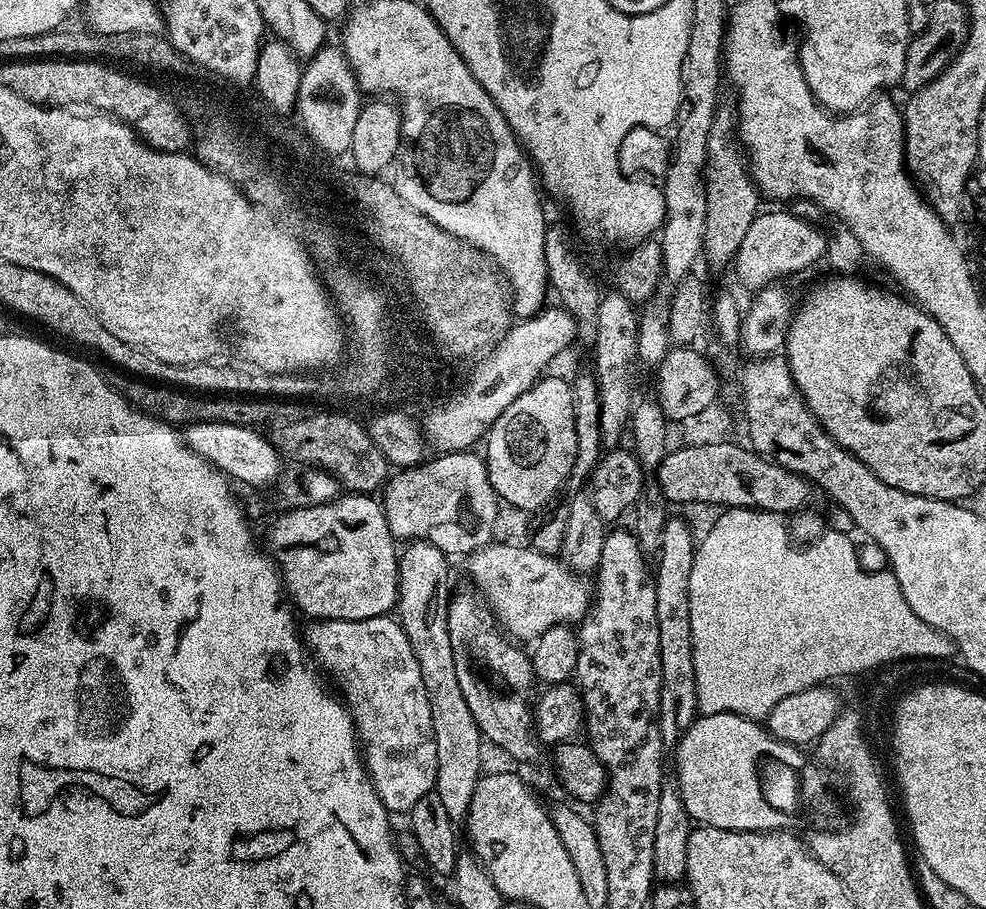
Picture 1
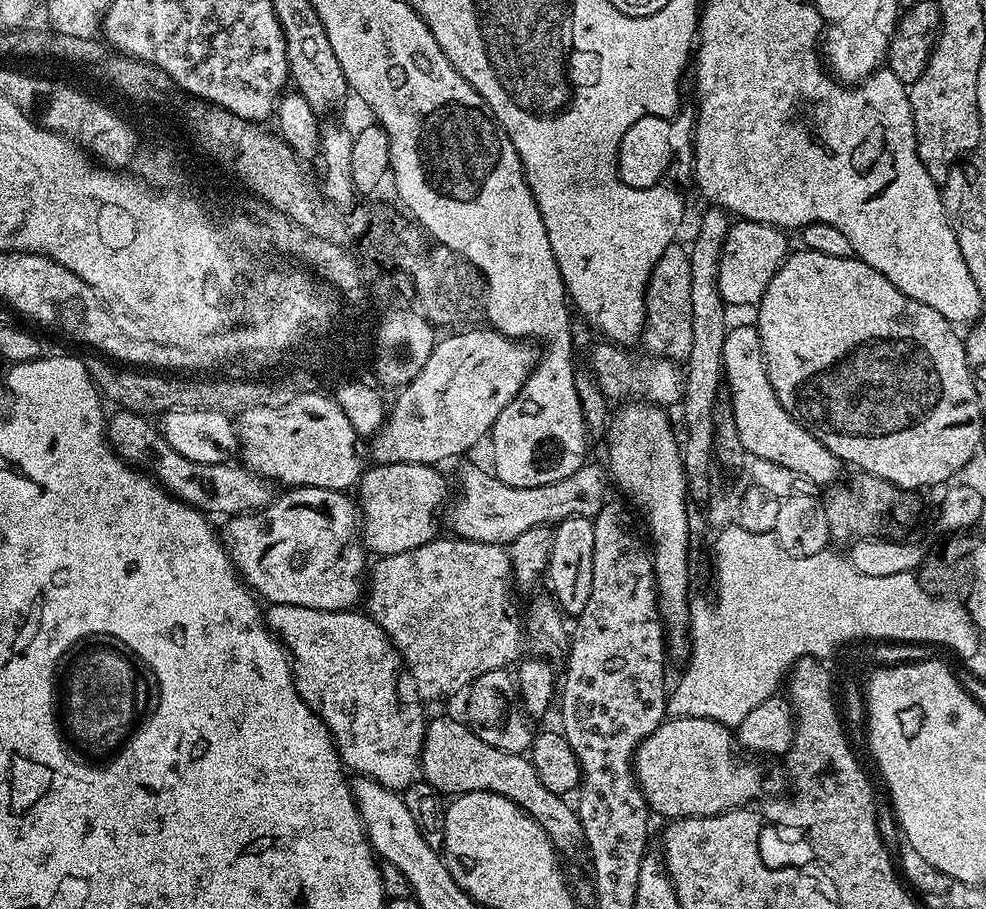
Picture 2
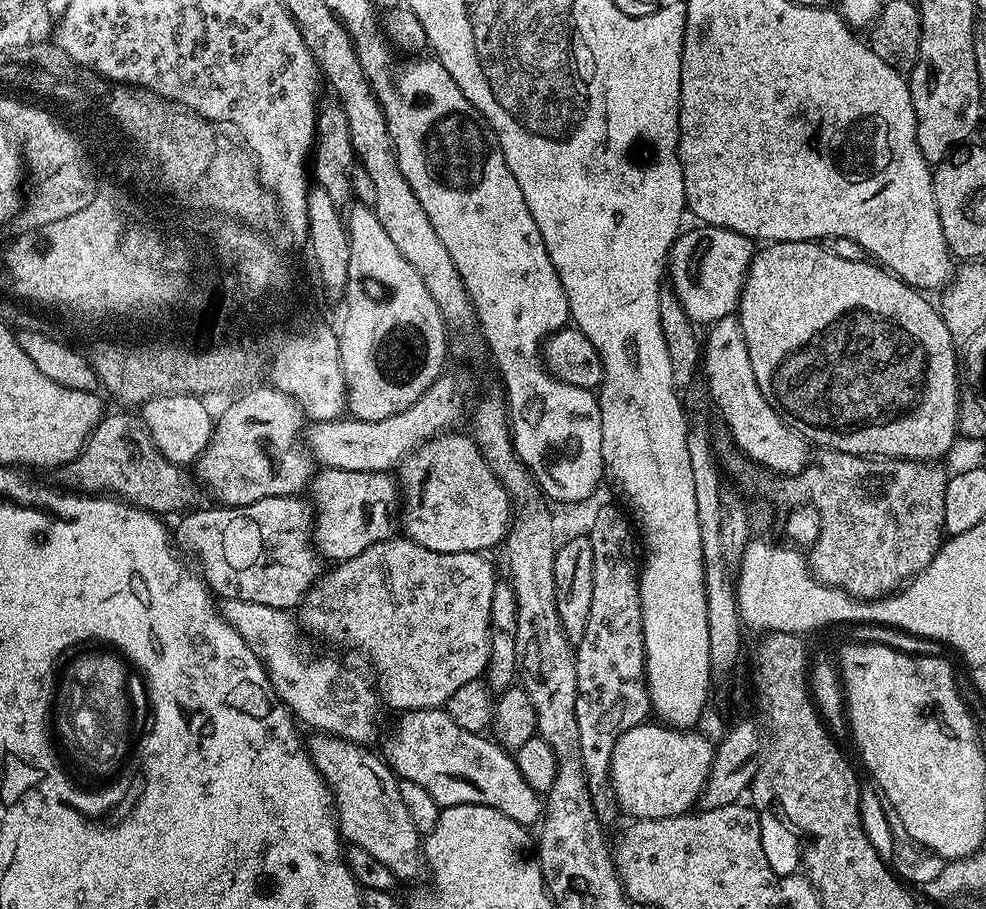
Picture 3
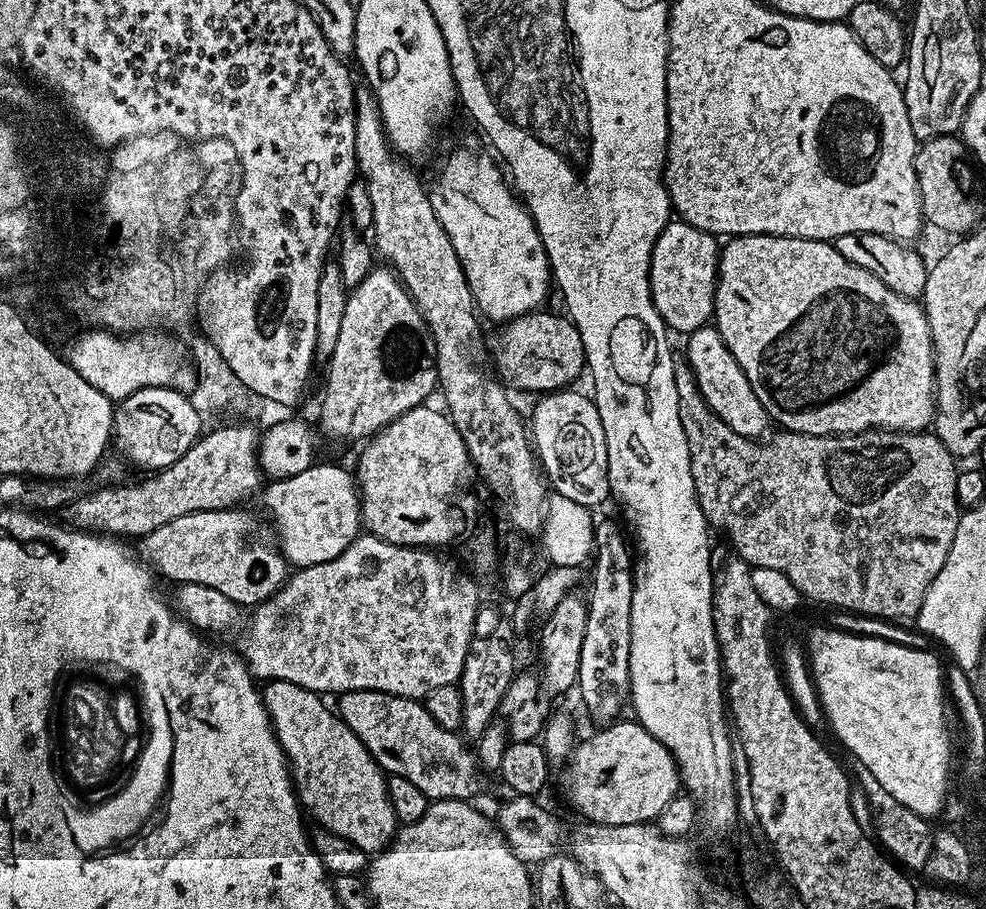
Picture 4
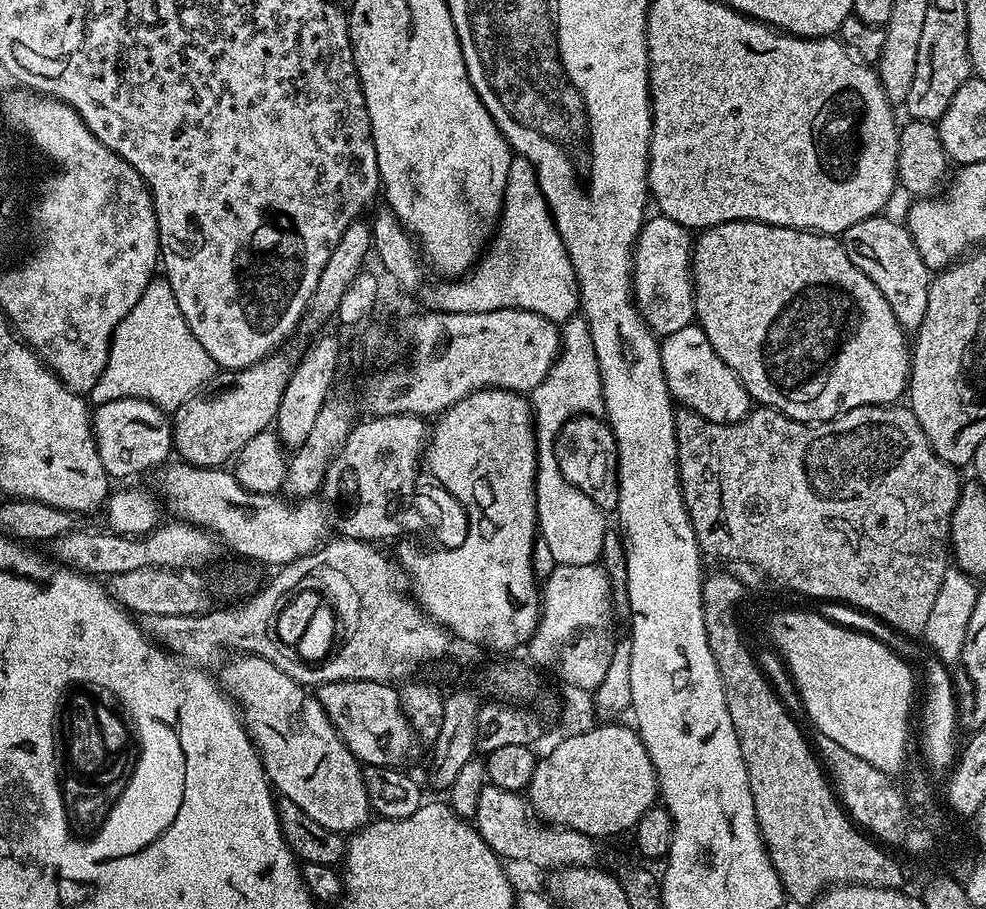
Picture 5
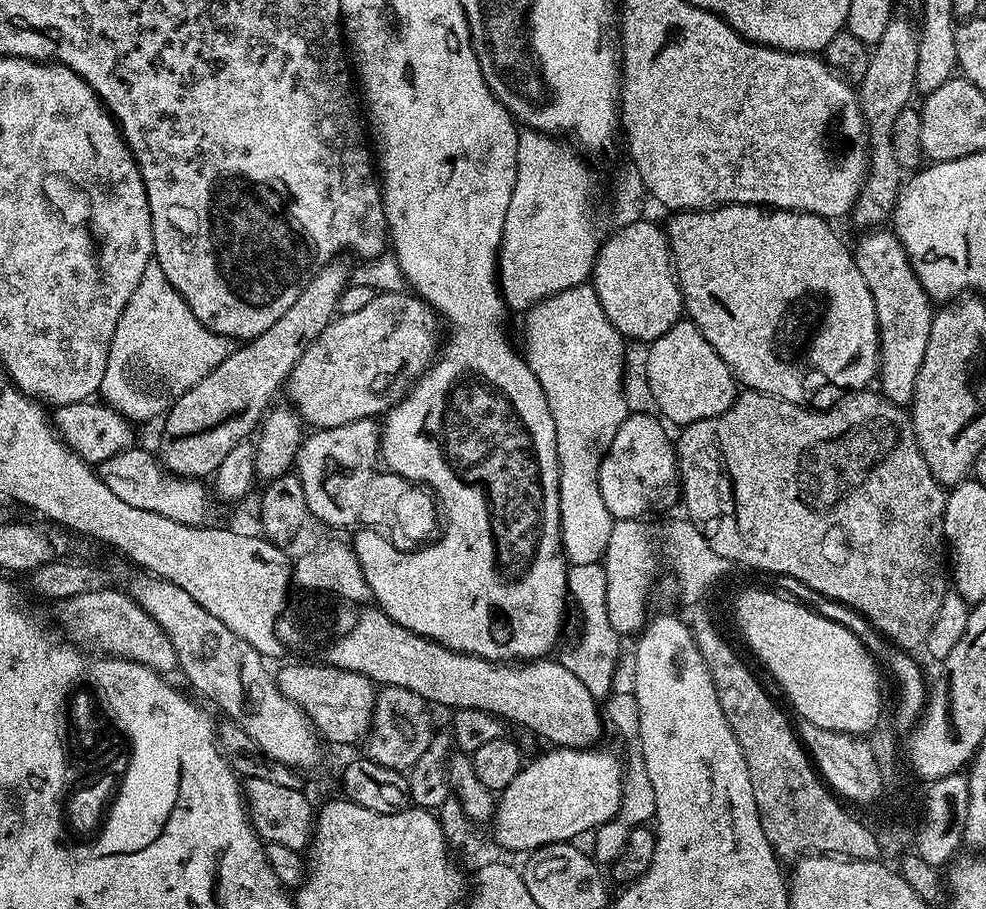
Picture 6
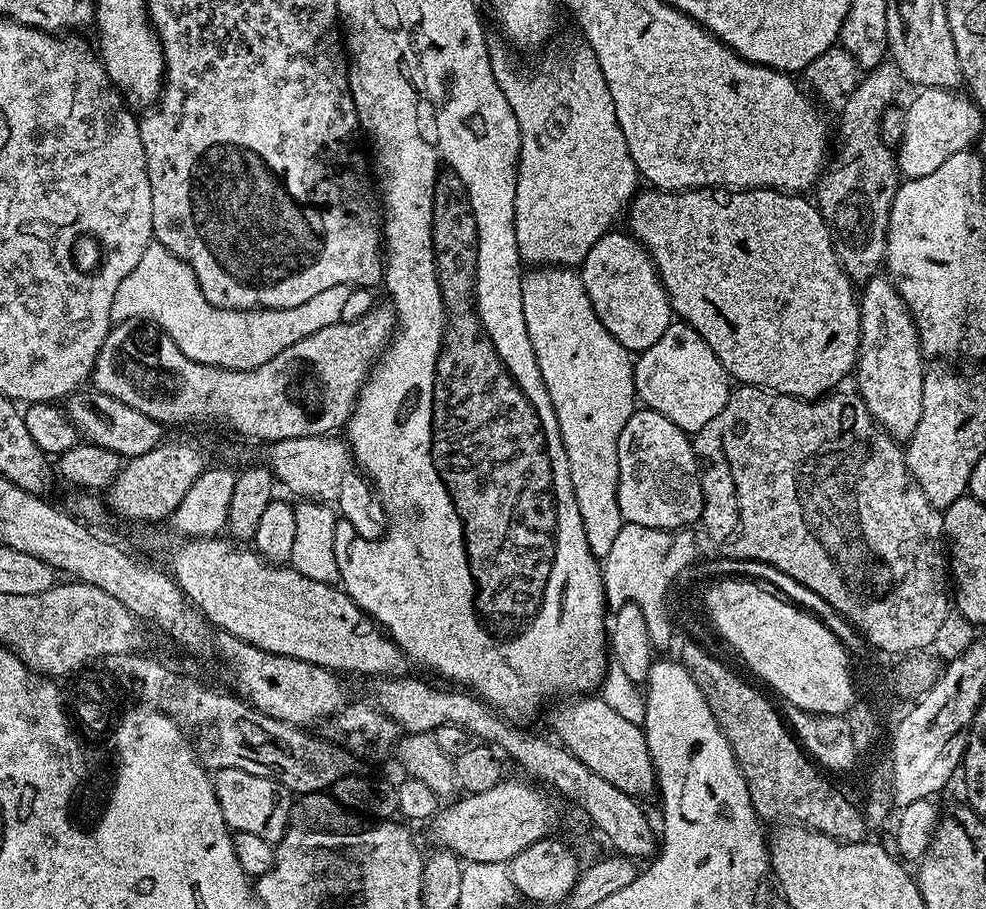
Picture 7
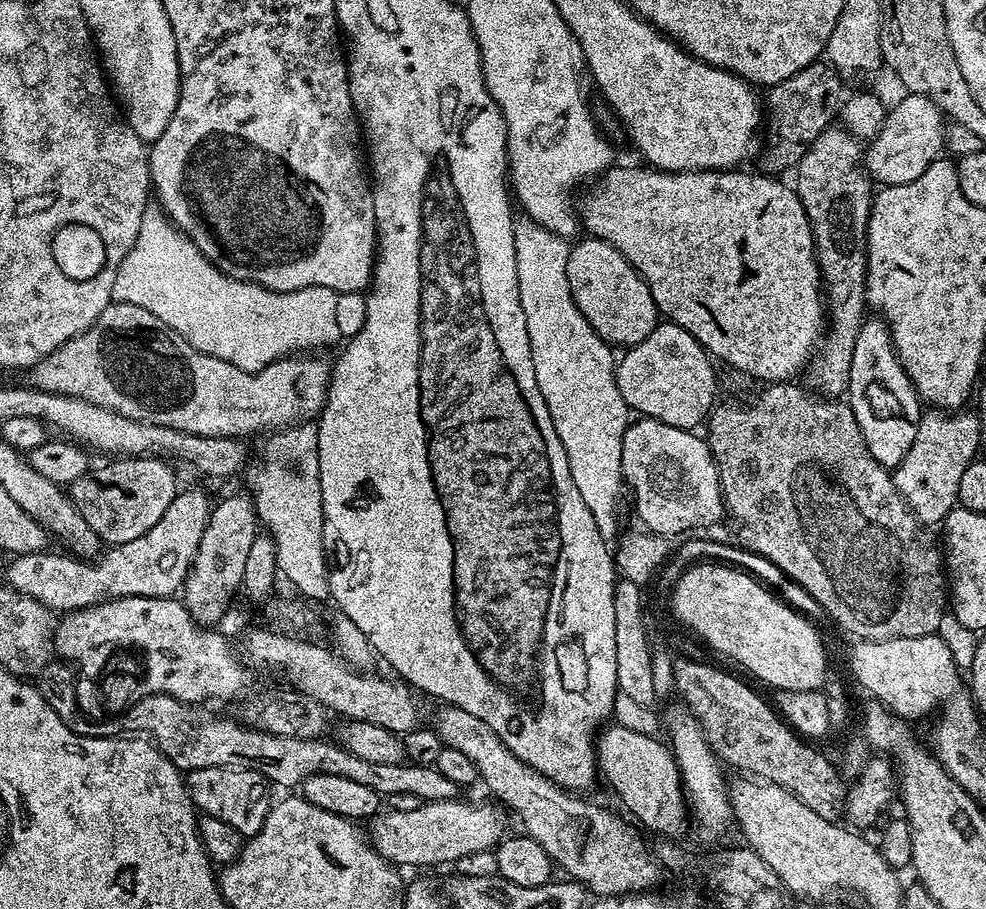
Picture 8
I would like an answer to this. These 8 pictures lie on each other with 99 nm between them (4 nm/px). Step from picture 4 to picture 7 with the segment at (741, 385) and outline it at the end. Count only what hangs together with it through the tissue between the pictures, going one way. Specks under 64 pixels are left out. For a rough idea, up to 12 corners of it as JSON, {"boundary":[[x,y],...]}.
{"boundary":[[687,322],[635,357],[637,401],[689,434],[718,415],[728,369]]}

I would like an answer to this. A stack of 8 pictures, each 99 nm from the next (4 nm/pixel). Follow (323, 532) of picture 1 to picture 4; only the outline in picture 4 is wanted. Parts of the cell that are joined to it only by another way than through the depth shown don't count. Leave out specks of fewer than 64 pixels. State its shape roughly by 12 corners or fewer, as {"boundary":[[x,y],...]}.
{"boundary":[[244,510],[182,514],[139,537],[173,585],[241,606],[284,585],[273,529]]}

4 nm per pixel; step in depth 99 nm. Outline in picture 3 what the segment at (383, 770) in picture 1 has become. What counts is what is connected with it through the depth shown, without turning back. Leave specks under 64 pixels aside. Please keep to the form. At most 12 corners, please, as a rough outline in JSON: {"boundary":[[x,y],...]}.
{"boundary":[[219,609],[301,725],[374,745],[369,677],[311,656],[291,611]]}

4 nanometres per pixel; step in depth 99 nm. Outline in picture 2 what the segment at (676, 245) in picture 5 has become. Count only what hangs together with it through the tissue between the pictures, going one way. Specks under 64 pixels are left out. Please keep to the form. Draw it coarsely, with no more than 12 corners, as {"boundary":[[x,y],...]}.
{"boundary":[[737,219],[720,256],[725,305],[759,305],[790,255],[781,229]]}

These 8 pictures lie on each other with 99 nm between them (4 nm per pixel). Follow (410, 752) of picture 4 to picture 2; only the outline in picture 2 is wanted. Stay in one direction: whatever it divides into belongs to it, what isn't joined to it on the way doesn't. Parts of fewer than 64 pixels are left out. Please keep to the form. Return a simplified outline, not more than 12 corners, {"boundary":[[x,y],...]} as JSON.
{"boundary":[[448,716],[429,719],[423,779],[510,798],[565,861],[587,844],[575,807],[527,755]]}

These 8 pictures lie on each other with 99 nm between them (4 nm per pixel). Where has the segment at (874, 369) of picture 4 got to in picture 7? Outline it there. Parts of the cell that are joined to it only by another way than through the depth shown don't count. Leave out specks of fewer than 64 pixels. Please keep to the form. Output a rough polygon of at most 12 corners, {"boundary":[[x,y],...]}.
{"boundary":[[637,191],[630,235],[729,377],[856,367],[811,199]]}

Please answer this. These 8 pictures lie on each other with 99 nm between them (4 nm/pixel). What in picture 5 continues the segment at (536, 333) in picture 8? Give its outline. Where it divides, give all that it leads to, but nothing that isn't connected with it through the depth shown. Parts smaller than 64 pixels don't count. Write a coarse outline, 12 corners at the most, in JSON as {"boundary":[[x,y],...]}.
{"boundary":[[588,323],[530,393],[536,523],[556,564],[601,559],[605,513],[567,478],[556,444],[604,395]]}

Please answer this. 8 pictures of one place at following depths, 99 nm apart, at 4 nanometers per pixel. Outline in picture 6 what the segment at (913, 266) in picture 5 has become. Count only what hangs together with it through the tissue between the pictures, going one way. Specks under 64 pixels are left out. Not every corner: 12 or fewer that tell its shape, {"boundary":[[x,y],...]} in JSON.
{"boundary":[[896,233],[854,248],[880,331],[879,391],[911,405],[934,315]]}

